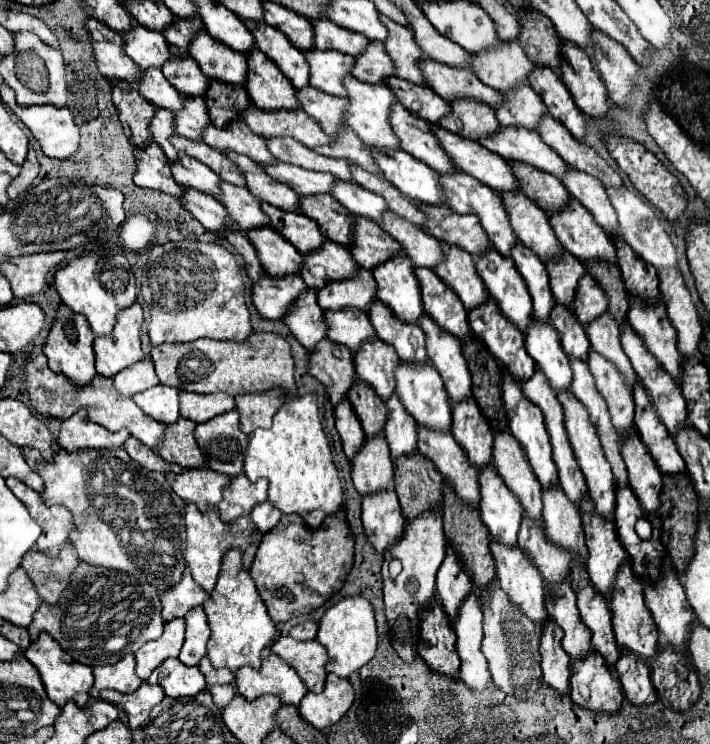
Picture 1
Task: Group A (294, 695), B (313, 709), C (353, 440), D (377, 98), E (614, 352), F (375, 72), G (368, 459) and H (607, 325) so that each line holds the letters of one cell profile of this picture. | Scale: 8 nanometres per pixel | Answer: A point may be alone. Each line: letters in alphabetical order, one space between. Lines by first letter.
A
B
C
D
E H
F
G

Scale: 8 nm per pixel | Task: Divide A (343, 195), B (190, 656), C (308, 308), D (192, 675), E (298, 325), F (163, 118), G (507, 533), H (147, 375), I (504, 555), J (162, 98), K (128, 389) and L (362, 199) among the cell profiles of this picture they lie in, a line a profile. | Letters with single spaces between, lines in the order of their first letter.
A L
B
C E
D
F
G
H K
I
J

